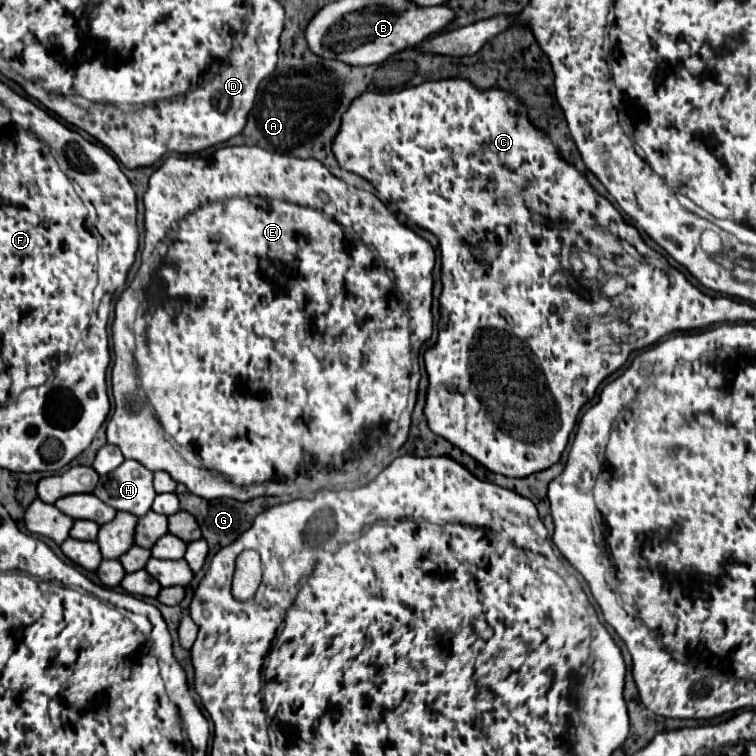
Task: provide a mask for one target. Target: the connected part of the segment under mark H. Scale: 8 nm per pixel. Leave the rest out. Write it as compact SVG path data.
M123 461L115 471L101 475L95 491L93 491L103 503L115 507L117 511L129 511L137 517L143 517L155 499L155 489L153 489L153 471L149 471L147 467L141 467L141 463L135 461Z

